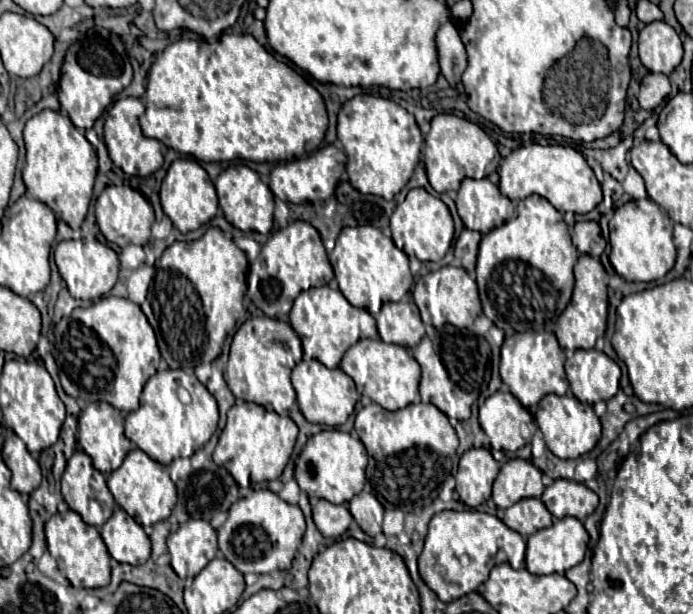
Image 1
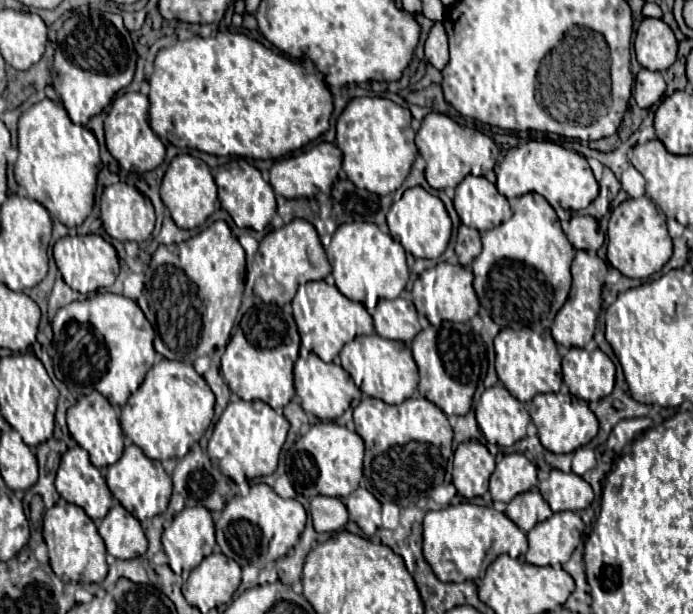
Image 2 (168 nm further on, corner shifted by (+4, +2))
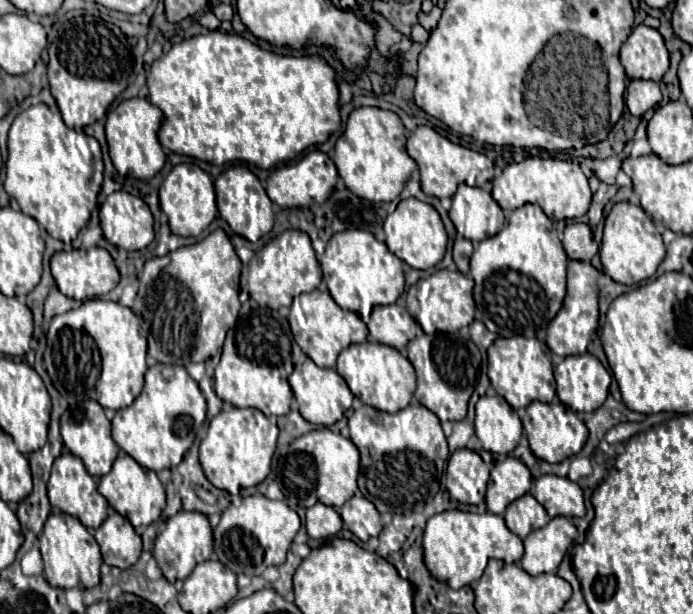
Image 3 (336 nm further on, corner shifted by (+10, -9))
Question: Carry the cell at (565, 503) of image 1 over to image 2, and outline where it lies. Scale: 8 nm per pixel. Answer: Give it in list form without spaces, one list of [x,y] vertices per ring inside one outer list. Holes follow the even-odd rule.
[[[552,469],[548,479],[538,483],[538,491],[554,513],[558,511],[582,511],[590,507],[594,493],[592,487],[576,473],[562,473]]]

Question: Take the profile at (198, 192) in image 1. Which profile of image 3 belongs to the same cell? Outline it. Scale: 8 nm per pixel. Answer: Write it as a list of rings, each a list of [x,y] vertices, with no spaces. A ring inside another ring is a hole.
[[[178,164],[160,184],[160,208],[166,212],[170,228],[178,236],[200,236],[216,218],[216,194],[212,178],[196,164]]]

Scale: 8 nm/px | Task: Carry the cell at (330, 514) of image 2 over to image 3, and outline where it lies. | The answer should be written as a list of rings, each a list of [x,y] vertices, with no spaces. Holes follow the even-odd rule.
[[[314,504],[306,510],[306,530],[310,538],[332,538],[340,532],[342,518],[340,514],[326,504]]]

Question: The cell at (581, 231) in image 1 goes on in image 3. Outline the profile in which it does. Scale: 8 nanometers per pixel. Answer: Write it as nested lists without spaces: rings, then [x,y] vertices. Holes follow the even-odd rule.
[[[570,224],[564,228],[562,238],[564,250],[570,260],[590,262],[592,256],[598,252],[598,244],[592,238],[592,230],[588,224]]]

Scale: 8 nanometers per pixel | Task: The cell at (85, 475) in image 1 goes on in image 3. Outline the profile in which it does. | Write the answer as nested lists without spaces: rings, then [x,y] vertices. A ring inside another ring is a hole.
[[[62,454],[54,460],[52,474],[48,480],[48,498],[52,506],[60,508],[62,512],[68,512],[70,516],[76,516],[86,528],[98,528],[108,516],[108,502],[96,490],[96,482],[84,468],[84,462],[72,454]]]

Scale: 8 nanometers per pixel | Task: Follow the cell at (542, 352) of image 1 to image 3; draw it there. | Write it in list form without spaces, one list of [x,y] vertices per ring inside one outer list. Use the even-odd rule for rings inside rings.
[[[524,336],[496,338],[488,348],[488,378],[494,390],[500,396],[504,396],[514,410],[526,408],[532,400],[552,402],[556,394],[550,350],[544,342],[536,338],[524,338]]]

